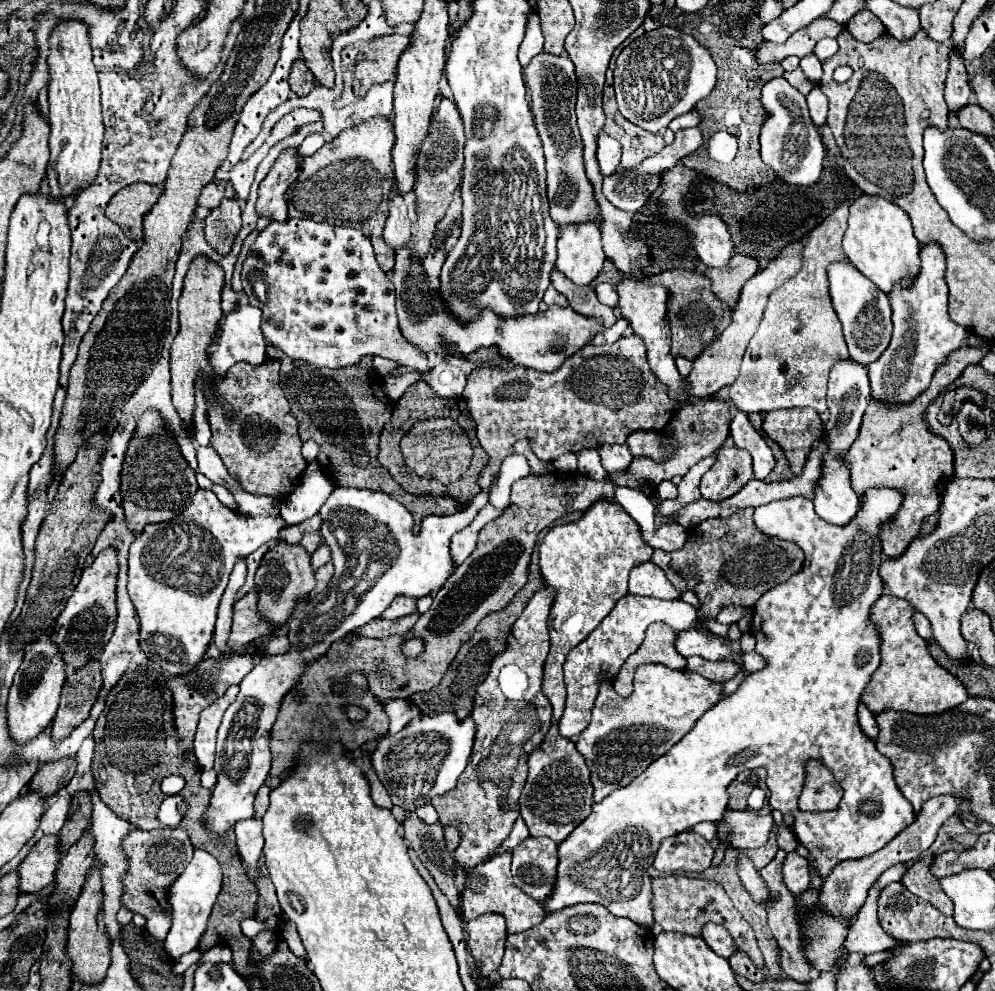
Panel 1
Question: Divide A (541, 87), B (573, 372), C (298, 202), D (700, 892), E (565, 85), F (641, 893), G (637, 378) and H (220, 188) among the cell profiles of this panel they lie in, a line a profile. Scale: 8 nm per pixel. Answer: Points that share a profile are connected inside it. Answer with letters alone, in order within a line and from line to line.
A E
B G
C
D
F
H

